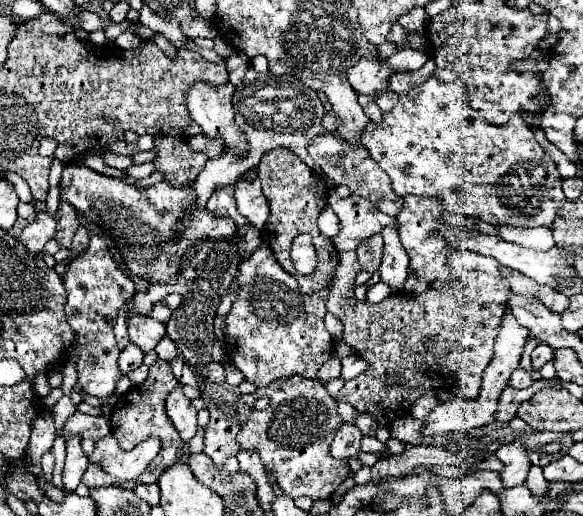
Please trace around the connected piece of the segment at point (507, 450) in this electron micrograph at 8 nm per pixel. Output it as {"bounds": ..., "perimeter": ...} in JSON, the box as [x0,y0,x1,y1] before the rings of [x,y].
{"bounds":[497,433,531,487],"perimeter":[[[521,433],[521,437],[517,437],[513,443],[503,445],[497,449],[497,457],[505,463],[503,471],[499,473],[503,479],[505,487],[515,487],[519,483],[523,483],[527,479],[527,473],[531,469],[531,461],[529,461],[529,451],[525,447],[525,437],[527,433]]]}

